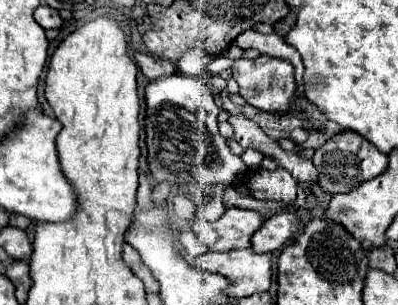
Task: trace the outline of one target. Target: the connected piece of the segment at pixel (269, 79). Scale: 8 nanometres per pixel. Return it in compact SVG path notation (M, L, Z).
M261 55L257 59L237 59L233 65L233 77L239 83L239 93L249 105L271 113L285 111L297 89L293 79L293 65L285 59L275 59L269 55Z

